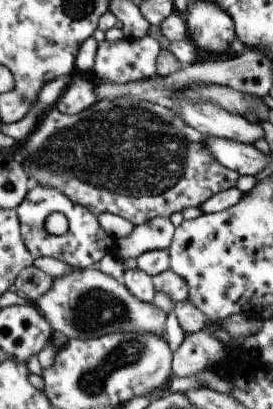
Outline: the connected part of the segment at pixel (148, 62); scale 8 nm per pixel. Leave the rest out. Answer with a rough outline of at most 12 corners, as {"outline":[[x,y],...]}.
{"outline":[[149,35],[98,43],[92,74],[125,84],[156,76]]}

